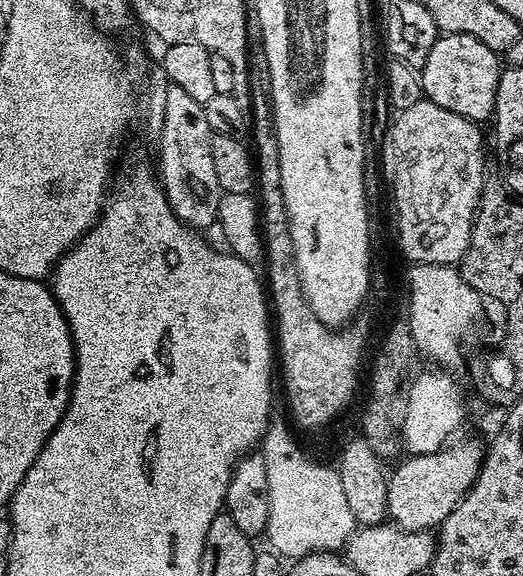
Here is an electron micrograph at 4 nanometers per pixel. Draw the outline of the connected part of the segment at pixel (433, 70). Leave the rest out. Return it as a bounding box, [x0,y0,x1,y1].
[421,33,501,123]

